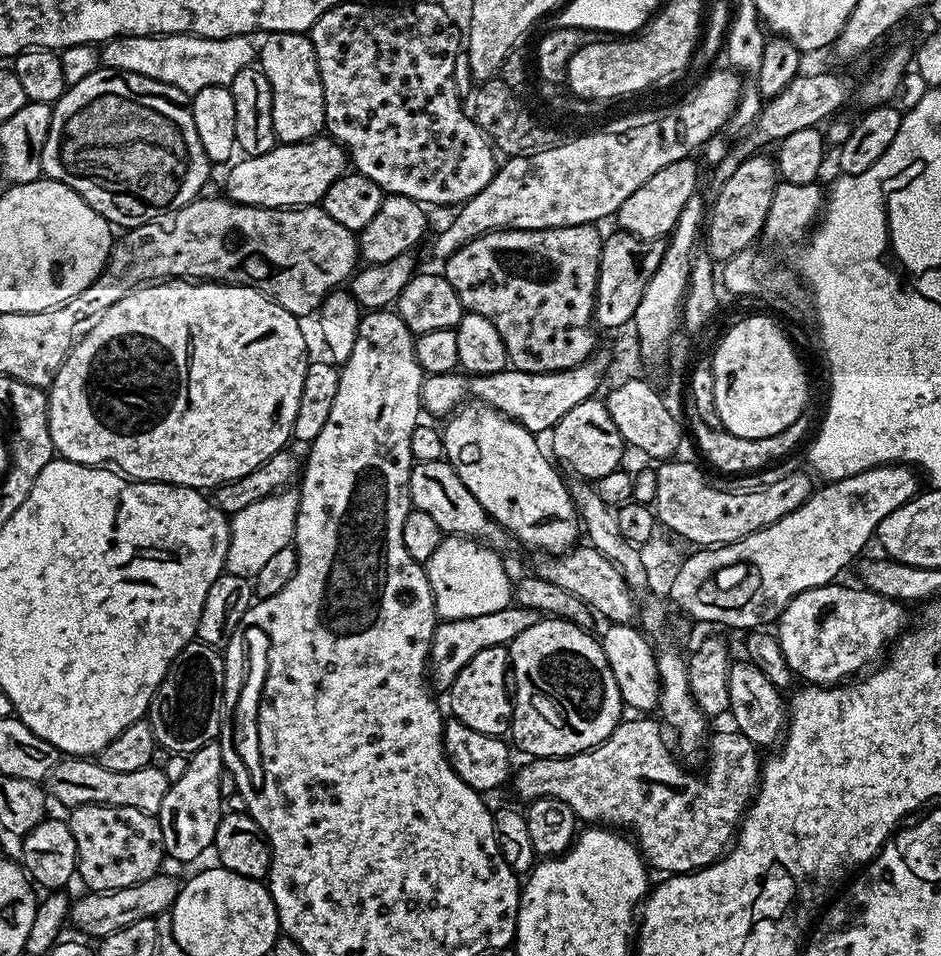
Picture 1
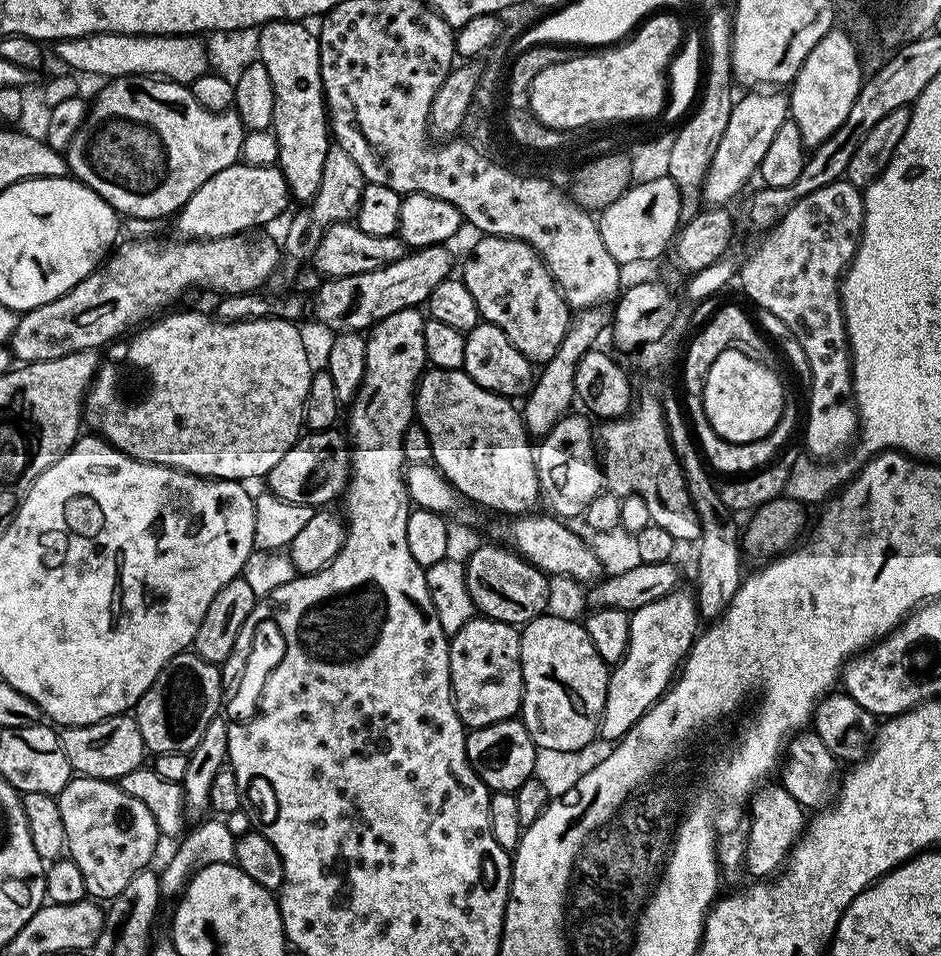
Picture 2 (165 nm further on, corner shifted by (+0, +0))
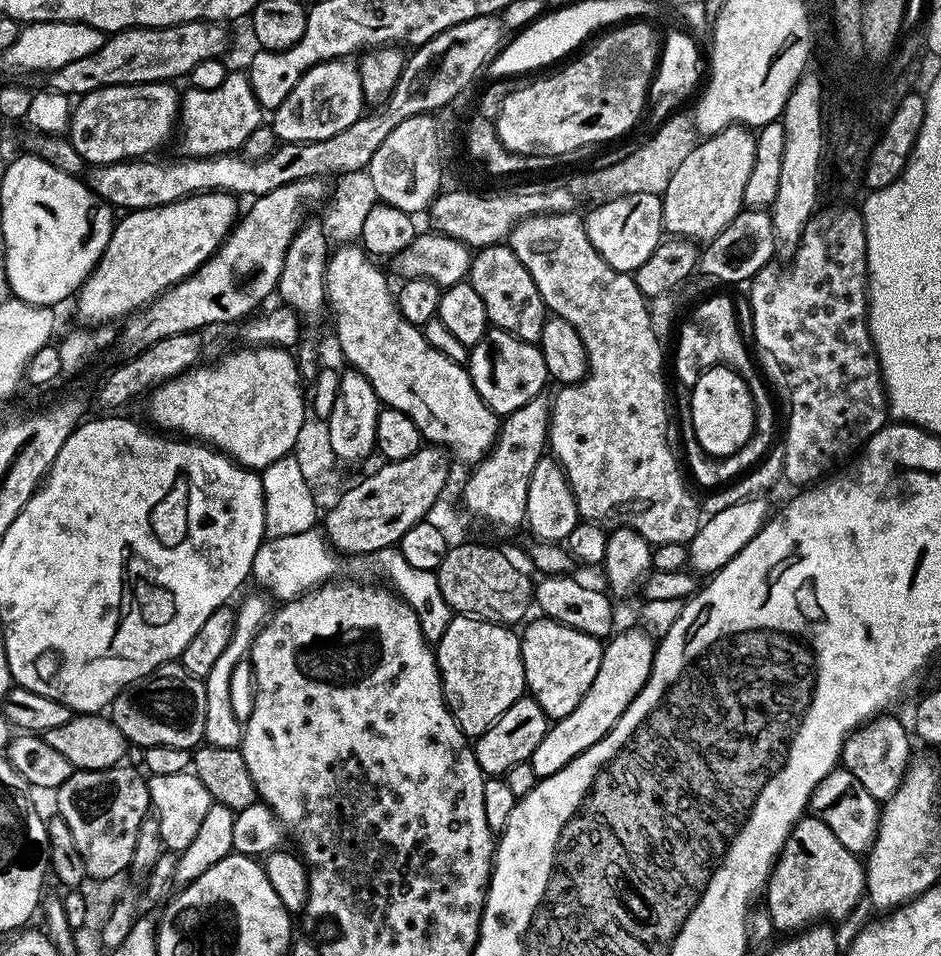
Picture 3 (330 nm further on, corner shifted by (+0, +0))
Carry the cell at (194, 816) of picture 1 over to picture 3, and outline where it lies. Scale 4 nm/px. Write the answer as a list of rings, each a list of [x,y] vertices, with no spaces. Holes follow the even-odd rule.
[[[256,590],[253,596],[246,597],[241,604],[238,604],[236,608],[236,621],[234,622],[234,634],[230,638],[230,646],[226,646],[226,650],[218,658],[214,670],[210,670],[210,674],[203,677],[204,689],[206,690],[206,730],[204,731],[204,744],[239,748],[243,742],[244,726],[241,717],[236,717],[236,708],[232,705],[232,675],[235,674],[236,667],[240,664],[240,659],[243,656],[245,659],[251,653],[254,638],[259,634],[260,629],[264,627],[273,608],[273,601],[260,590]]]

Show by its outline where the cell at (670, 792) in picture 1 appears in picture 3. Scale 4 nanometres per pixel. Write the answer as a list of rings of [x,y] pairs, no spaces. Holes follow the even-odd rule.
[[[805,814],[792,828],[792,833],[772,867],[766,885],[772,924],[780,934],[802,932],[813,924],[845,920],[866,896],[866,868],[857,853],[846,850],[830,826],[818,817]]]

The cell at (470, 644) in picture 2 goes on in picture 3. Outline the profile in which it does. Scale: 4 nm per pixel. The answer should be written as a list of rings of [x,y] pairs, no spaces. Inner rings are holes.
[[[456,614],[446,626],[446,634],[442,634],[442,638],[434,646],[436,665],[444,687],[444,700],[452,711],[452,717],[469,738],[478,737],[490,730],[490,726],[494,726],[494,722],[498,722],[498,718],[506,714],[506,710],[510,710],[510,706],[514,706],[514,702],[518,702],[520,696],[525,695],[520,636],[512,632],[515,631],[511,627],[493,624],[490,620]]]

